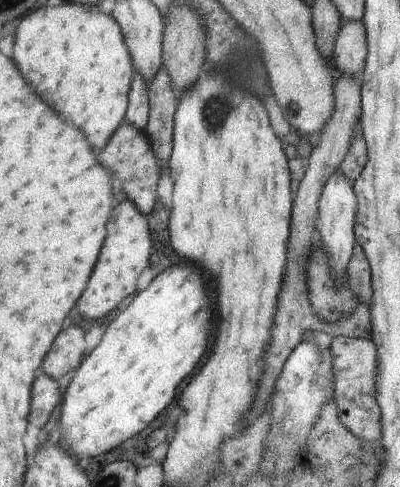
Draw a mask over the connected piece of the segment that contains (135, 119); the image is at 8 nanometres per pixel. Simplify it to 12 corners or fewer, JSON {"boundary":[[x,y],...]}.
{"boundary":[[134,74],[124,122],[143,131],[149,119],[148,83]]}

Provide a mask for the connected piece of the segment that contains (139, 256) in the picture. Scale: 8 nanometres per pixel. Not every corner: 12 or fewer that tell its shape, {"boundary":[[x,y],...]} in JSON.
{"boundary":[[128,198],[114,206],[102,252],[76,304],[105,321],[154,251]]}

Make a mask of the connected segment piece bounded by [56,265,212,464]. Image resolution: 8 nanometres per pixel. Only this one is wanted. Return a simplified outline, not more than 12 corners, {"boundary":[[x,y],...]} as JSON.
{"boundary":[[173,265],[106,324],[66,388],[85,464],[140,434],[202,360],[212,306]]}

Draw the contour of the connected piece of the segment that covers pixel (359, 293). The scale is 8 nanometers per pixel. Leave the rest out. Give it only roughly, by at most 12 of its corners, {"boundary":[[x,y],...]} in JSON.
{"boundary":[[356,243],[346,268],[349,287],[358,301],[371,305],[371,268]]}

